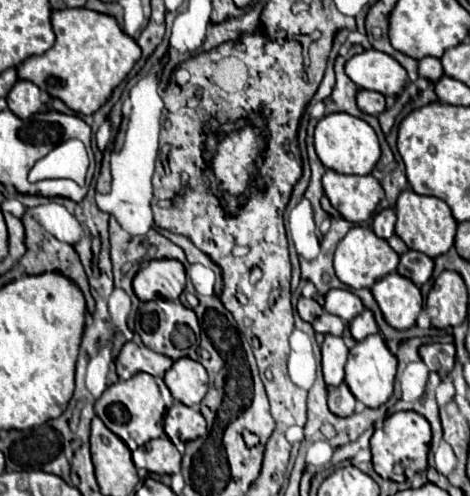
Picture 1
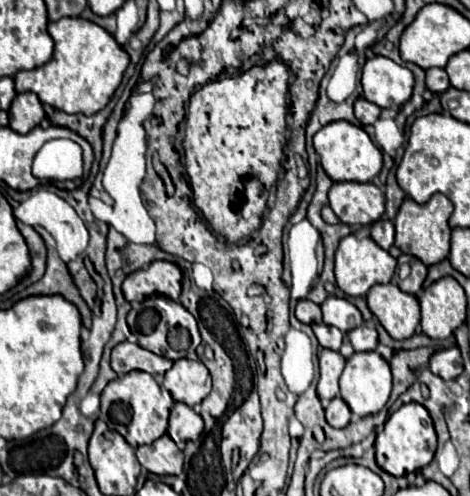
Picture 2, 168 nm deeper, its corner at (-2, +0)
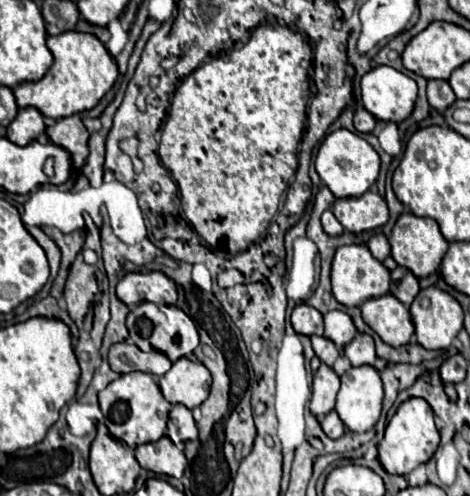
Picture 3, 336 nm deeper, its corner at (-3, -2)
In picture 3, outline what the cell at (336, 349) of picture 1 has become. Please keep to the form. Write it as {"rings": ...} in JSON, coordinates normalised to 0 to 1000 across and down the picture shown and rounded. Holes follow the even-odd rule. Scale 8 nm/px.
{"rings":[[[685,732],[677,748],[668,752],[664,768],[664,808],[660,808],[660,829],[685,845],[698,829],[711,825],[715,817],[715,796],[723,784],[723,760],[711,752],[706,740]]]}

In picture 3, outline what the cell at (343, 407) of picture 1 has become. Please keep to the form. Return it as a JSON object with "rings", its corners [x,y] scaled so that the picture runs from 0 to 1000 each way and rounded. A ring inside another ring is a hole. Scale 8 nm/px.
{"rings":[[[702,829],[702,833],[685,845],[685,865],[689,865],[689,873],[694,873],[698,881],[706,881],[706,885],[719,885],[719,881],[732,877],[732,853],[728,853],[728,845],[715,837],[715,829]]]}

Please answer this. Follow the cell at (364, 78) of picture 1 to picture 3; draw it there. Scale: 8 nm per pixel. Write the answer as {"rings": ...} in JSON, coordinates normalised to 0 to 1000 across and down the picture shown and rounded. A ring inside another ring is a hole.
{"rings":[[[804,131],[770,155],[770,208],[800,240],[860,244],[885,204],[885,167],[830,131]]]}

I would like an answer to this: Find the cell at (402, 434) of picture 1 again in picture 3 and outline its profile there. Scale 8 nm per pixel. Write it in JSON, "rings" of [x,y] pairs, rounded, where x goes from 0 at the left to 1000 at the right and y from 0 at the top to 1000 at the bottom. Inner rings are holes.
{"rings":[[[877,800],[877,804],[860,808],[847,821],[847,829],[838,833],[838,841],[821,857],[817,885],[804,893],[809,933],[834,958],[868,958],[889,938],[898,938],[898,933],[906,933],[906,929],[919,925],[932,893],[936,893],[936,877],[932,877],[928,857],[923,857],[919,821],[902,804]]]}

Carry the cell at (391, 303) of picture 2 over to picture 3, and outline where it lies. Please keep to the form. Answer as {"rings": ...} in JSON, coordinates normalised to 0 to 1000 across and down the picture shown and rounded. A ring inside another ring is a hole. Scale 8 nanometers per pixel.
{"rings":[[[834,591],[796,599],[770,611],[774,647],[834,700],[855,700],[881,675],[881,647],[872,623]]]}

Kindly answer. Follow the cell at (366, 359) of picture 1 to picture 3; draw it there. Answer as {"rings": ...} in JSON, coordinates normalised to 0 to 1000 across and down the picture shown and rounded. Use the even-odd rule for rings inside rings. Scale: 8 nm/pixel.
{"rings":[[[791,736],[745,740],[728,756],[715,833],[757,873],[791,865],[809,841],[817,776],[809,752]]]}

